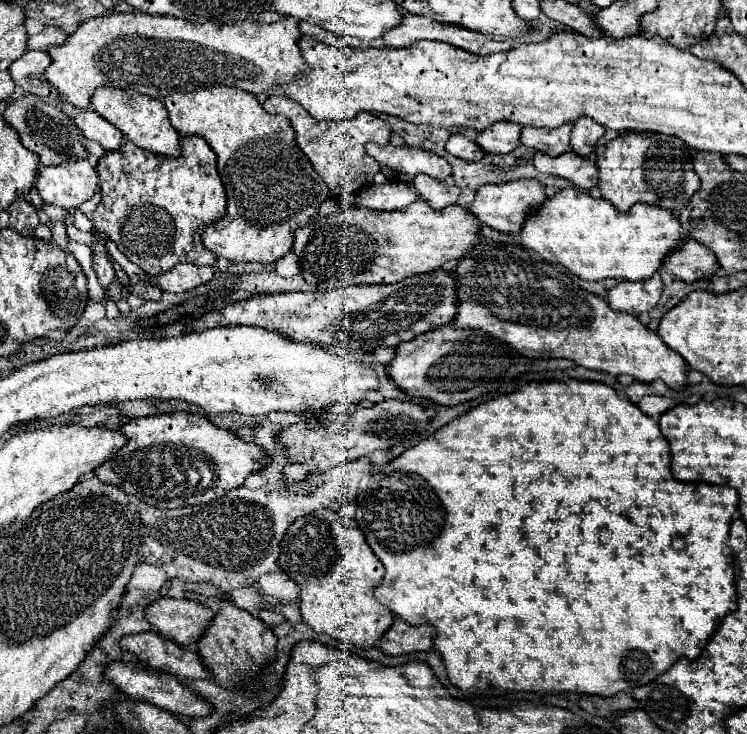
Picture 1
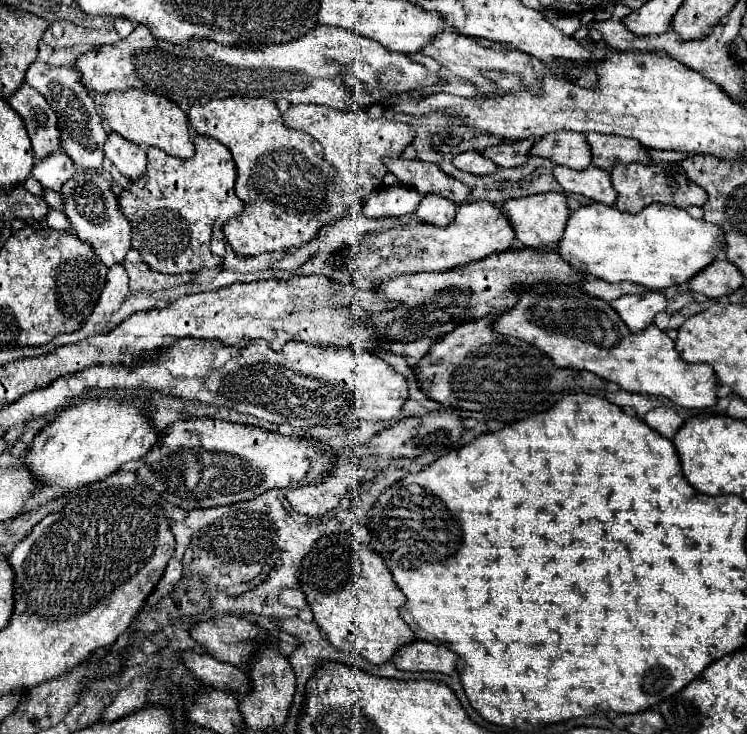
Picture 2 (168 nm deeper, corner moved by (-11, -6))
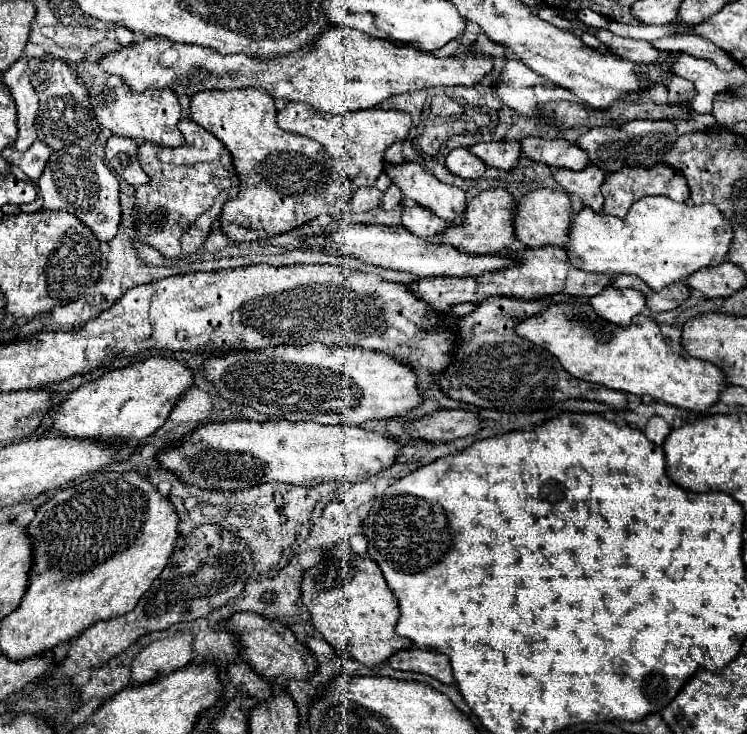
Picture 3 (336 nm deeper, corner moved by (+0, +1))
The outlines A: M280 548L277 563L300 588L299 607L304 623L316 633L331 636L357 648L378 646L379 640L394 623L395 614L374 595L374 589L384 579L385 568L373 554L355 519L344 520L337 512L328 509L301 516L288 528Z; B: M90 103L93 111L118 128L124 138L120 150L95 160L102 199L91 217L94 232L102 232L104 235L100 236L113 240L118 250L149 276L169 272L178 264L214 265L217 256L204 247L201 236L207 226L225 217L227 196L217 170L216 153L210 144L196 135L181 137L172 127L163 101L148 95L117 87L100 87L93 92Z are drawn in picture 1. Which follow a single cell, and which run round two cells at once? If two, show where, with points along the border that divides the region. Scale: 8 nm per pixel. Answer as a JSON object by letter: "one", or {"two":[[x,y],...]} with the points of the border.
{"A":"one","B":{"two":[[181,137],[179,154],[172,157],[156,153],[128,140],[124,142]]}}

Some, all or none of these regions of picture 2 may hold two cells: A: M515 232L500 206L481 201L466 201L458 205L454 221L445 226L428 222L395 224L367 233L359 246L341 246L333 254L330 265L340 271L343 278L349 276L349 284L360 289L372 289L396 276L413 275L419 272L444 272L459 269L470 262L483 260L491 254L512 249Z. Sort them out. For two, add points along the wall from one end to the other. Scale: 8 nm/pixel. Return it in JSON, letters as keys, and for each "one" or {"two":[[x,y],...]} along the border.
{"A":"one"}

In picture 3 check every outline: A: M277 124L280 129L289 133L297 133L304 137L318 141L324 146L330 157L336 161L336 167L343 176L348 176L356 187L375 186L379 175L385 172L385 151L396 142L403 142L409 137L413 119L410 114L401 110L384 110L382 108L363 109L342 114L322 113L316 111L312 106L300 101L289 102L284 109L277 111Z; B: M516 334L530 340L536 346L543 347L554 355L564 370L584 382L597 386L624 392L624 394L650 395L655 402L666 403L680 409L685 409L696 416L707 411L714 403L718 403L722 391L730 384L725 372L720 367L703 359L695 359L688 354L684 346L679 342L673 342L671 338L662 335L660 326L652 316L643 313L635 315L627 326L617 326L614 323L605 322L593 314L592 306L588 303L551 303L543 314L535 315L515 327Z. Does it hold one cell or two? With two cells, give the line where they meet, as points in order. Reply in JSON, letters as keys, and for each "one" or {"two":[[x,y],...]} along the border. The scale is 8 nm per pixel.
{"A":"one","B":"one"}

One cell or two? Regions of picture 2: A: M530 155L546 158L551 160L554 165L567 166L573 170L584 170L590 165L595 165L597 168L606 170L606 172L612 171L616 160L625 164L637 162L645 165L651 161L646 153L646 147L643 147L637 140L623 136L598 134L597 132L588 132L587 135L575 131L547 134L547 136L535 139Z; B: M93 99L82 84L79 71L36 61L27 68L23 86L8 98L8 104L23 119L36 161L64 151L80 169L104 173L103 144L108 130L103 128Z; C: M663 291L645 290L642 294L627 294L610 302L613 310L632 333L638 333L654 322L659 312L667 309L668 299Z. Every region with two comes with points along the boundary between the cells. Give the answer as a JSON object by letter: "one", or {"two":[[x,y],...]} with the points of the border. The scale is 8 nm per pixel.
{"A":{"two":[[586,135],[585,138],[591,153],[592,164]]},"B":{"two":[[24,83],[31,85],[38,91],[55,113],[62,150]]},"C":"one"}

